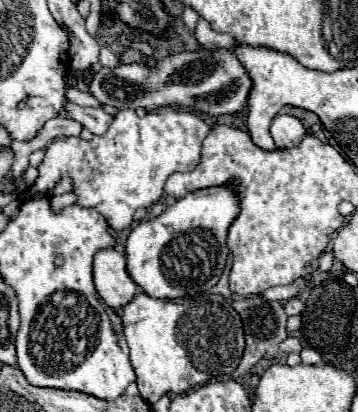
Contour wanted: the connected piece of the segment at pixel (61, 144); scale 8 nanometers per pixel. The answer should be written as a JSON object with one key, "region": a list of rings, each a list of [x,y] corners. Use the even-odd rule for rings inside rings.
{"region":[[[162,106],[142,118],[134,110],[120,110],[102,136],[92,140],[72,136],[50,142],[38,166],[40,176],[36,184],[22,198],[48,198],[62,178],[70,178],[78,206],[100,212],[116,232],[126,230],[138,208],[148,208],[162,198],[170,174],[188,172],[200,164],[200,150],[208,132],[210,126],[188,110]]]}

